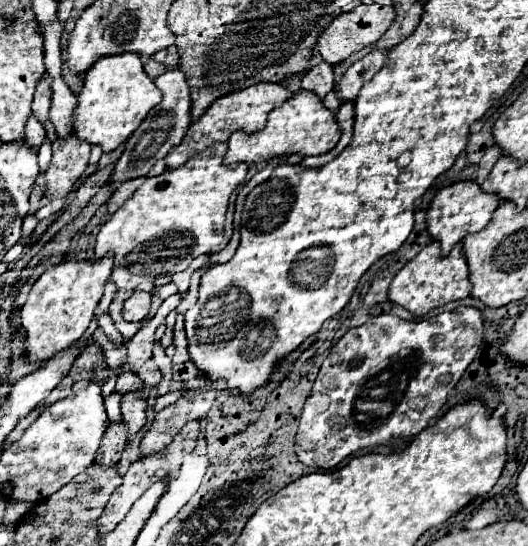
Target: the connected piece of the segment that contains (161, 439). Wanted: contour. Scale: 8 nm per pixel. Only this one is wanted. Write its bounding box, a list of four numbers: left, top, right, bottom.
[140,389,216,455]

